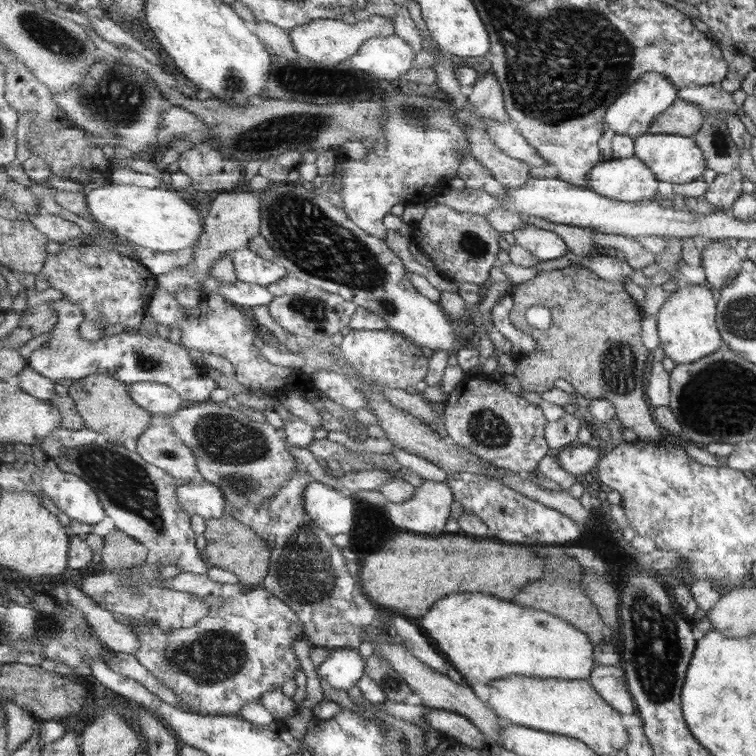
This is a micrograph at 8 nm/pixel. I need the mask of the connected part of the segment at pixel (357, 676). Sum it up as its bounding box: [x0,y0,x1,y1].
[317,648,366,691]

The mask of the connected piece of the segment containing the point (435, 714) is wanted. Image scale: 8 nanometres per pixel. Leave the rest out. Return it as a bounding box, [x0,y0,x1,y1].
[426,708,488,751]

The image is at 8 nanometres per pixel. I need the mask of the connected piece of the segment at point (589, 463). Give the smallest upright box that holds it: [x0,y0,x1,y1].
[555,444,602,475]

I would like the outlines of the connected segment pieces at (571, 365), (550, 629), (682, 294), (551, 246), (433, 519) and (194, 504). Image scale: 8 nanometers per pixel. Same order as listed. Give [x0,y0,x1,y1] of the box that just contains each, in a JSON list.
[[509,264,665,446],[413,594,598,686],[656,283,724,365],[512,225,568,261],[385,481,458,534],[178,481,227,521]]

